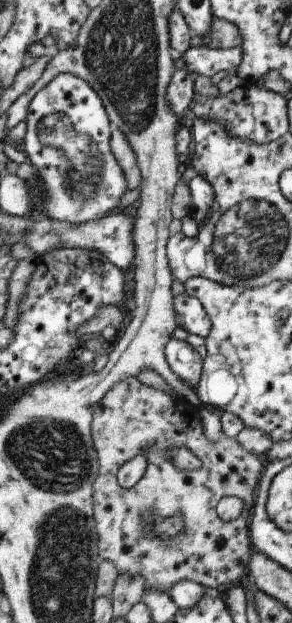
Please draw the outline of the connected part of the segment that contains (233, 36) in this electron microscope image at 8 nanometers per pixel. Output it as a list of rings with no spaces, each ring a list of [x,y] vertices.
[[[212,18],[210,30],[206,36],[191,33],[188,44],[192,48],[229,49],[241,46],[241,36],[238,29],[230,22]]]

